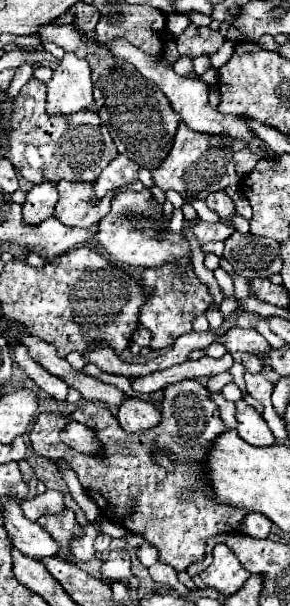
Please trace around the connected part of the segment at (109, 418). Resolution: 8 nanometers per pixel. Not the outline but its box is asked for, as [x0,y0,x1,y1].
[29,380,247,572]

